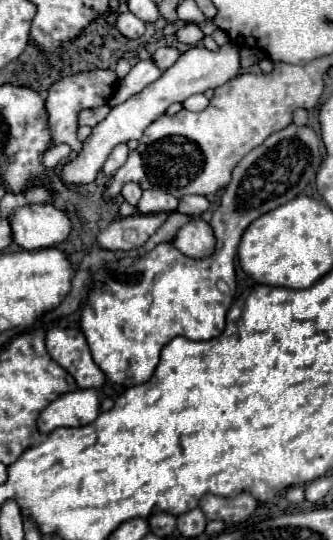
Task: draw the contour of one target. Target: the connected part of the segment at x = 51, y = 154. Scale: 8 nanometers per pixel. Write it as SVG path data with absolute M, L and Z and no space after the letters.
M59 144L59 146L53 146L53 148L49 148L49 150L45 152L43 164L45 164L45 168L49 170L49 168L55 168L55 166L67 162L69 158L71 158L69 146L67 146L67 144Z

